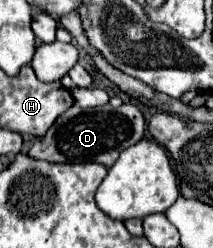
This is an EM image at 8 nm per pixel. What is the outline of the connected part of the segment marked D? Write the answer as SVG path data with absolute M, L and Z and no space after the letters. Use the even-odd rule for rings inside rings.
M124 103L120 107L102 105L102 107L70 107L62 113L56 123L50 127L44 139L36 141L28 155L34 159L46 159L52 163L86 163L96 161L106 167L112 167L120 151L138 143L144 135L144 115L136 105Z

